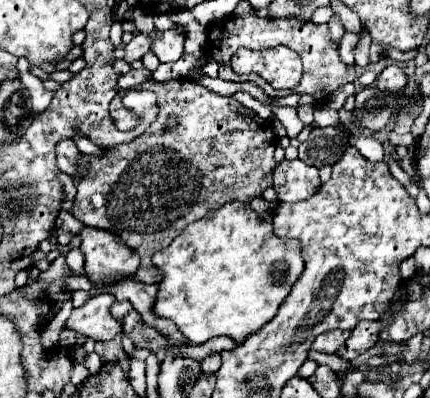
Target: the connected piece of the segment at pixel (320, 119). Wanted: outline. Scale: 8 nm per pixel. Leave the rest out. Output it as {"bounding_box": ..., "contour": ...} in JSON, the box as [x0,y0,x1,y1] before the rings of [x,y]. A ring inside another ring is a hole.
{"bounding_box":[297,106,339,142],"contour":[[[317,106],[315,108],[315,120],[311,126],[305,126],[303,132],[297,136],[297,140],[301,142],[305,138],[305,134],[309,134],[313,128],[323,128],[323,126],[337,126],[339,120],[337,120],[337,110],[331,110],[327,106]]]}

